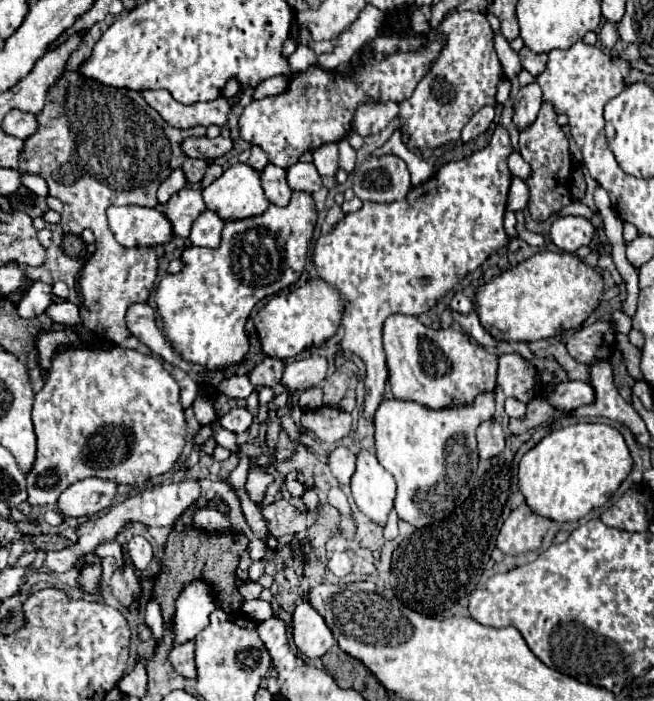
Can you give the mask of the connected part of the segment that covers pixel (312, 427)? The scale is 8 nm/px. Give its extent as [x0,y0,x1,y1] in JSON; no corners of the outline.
[301,407,351,443]

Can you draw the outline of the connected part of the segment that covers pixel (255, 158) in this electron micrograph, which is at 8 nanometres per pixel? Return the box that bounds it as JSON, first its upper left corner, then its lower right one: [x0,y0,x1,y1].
[249,145,269,171]

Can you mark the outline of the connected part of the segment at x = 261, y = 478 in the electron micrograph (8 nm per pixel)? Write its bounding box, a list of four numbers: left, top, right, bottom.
[245,467,273,501]

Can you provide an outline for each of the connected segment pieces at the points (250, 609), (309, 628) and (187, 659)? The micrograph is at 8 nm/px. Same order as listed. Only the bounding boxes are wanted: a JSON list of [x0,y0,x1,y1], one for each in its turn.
[[243,599,273,623],[293,601,335,661],[169,641,197,679]]

